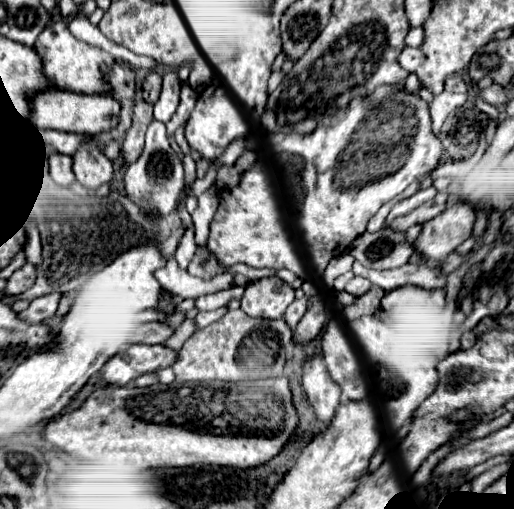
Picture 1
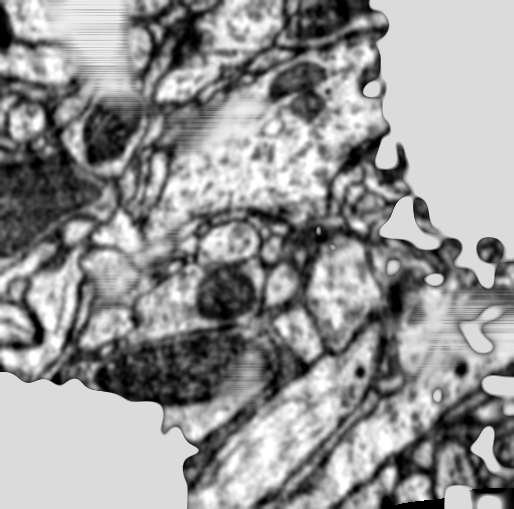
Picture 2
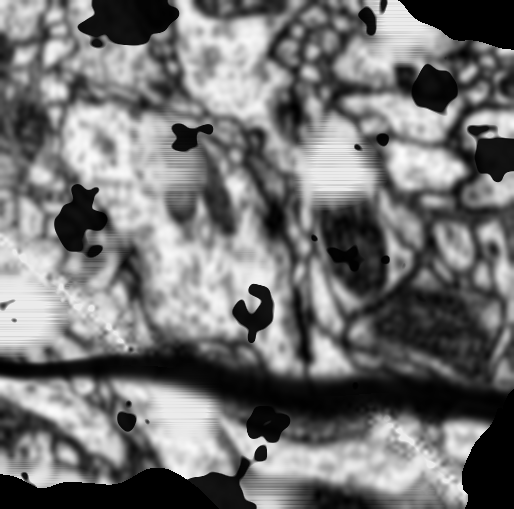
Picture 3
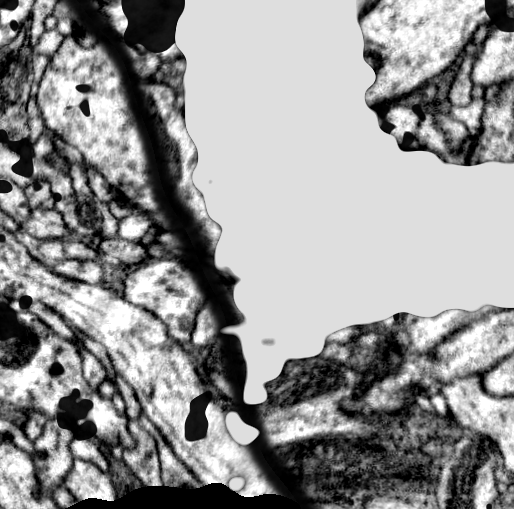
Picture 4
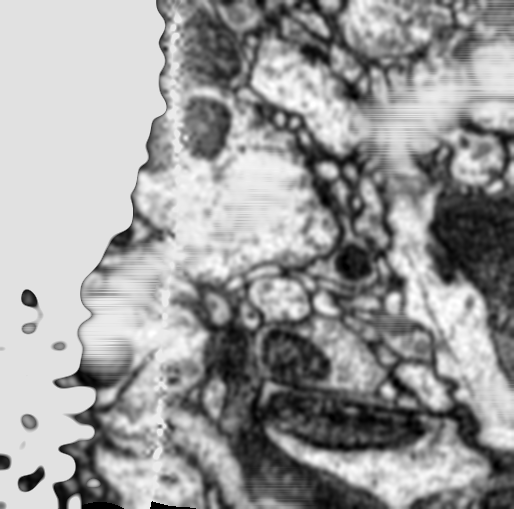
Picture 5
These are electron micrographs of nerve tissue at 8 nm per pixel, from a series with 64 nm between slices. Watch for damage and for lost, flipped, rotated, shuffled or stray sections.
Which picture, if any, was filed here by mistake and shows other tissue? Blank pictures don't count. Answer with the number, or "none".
none

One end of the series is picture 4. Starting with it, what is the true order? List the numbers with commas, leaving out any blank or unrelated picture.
4, 3, 2, 1, 5

